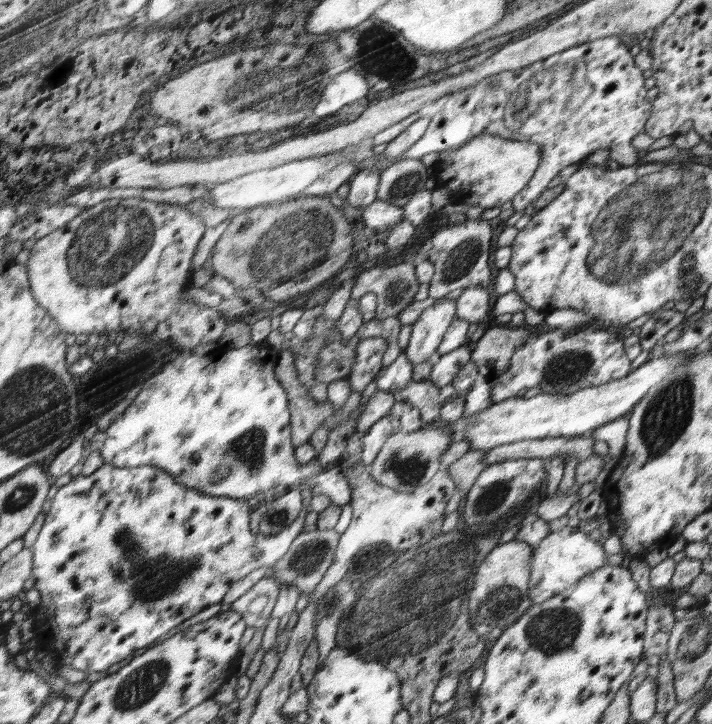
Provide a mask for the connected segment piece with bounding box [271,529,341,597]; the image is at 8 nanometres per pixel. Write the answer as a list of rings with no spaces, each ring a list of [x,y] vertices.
[[[334,529],[303,531],[295,538],[286,556],[280,558],[278,564],[272,566],[271,576],[279,586],[280,584],[295,586],[299,595],[310,597],[314,589],[321,583],[328,567],[333,563],[340,535]]]

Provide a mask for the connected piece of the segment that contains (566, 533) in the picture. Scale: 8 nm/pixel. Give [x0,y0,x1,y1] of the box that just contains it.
[529,521,606,605]

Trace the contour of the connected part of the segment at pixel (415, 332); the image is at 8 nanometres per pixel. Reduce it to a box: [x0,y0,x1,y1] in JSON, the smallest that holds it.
[402,301,457,365]

